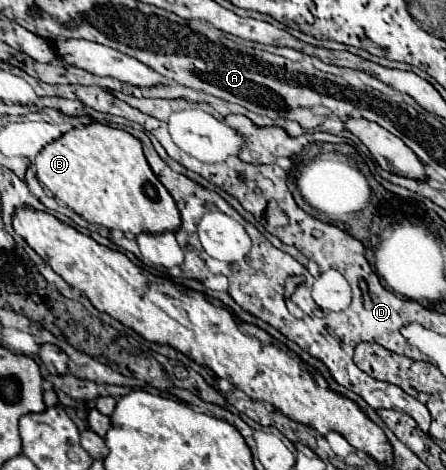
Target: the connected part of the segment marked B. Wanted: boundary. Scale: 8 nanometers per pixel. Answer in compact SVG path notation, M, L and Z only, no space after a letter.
M91 122L85 126L71 128L61 138L49 142L35 156L35 168L37 168L37 180L45 188L49 188L55 194L55 198L63 200L87 222L95 222L105 228L113 228L119 232L131 232L131 234L165 232L165 230L175 232L181 224L173 198L163 188L163 184L157 180L157 176L153 176L153 172L143 156L141 142L121 128L111 128L101 122Z

